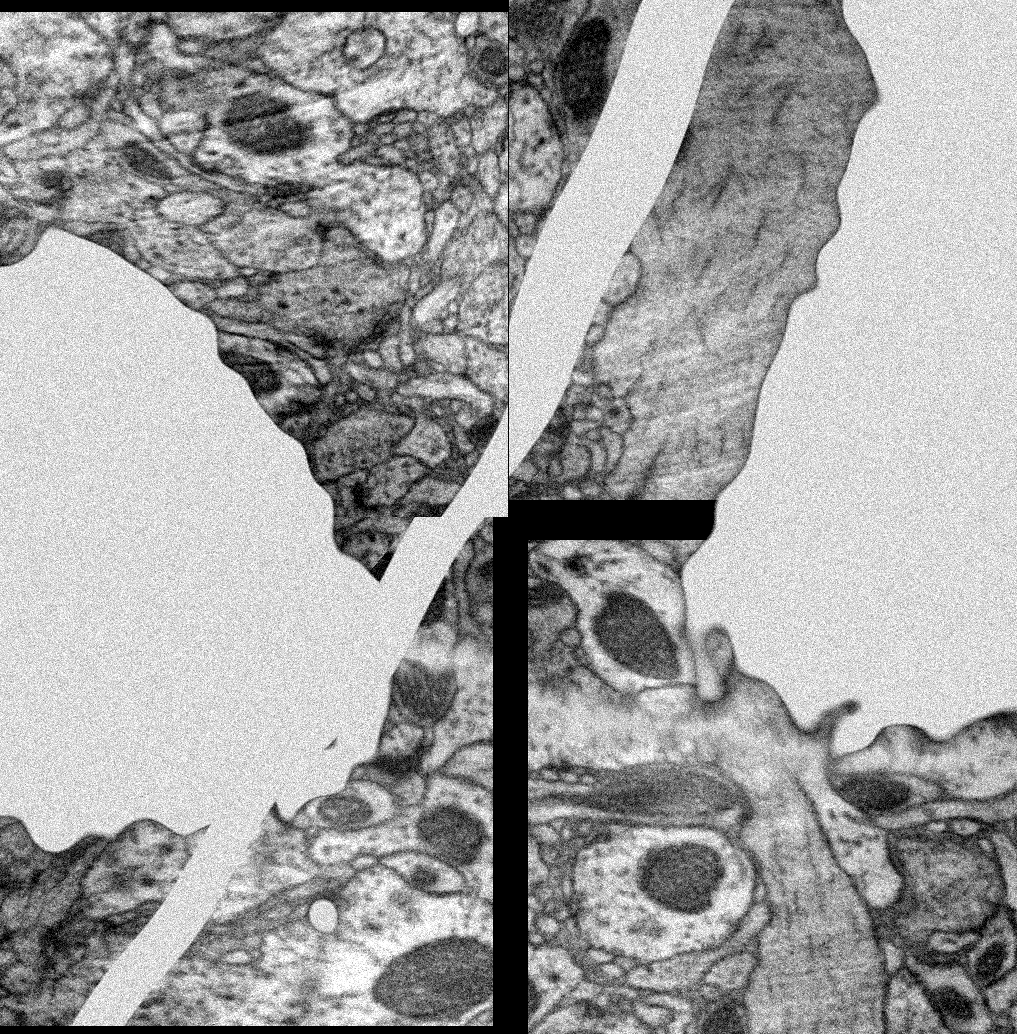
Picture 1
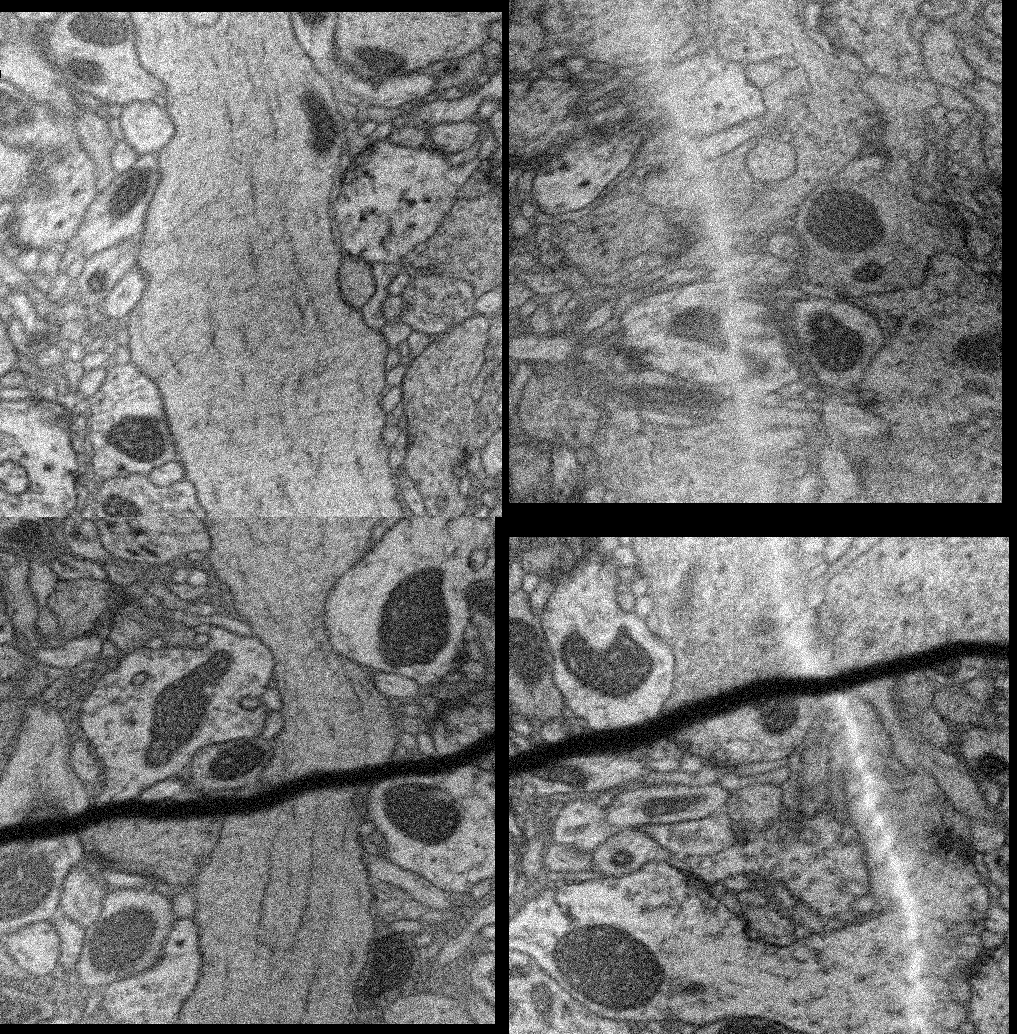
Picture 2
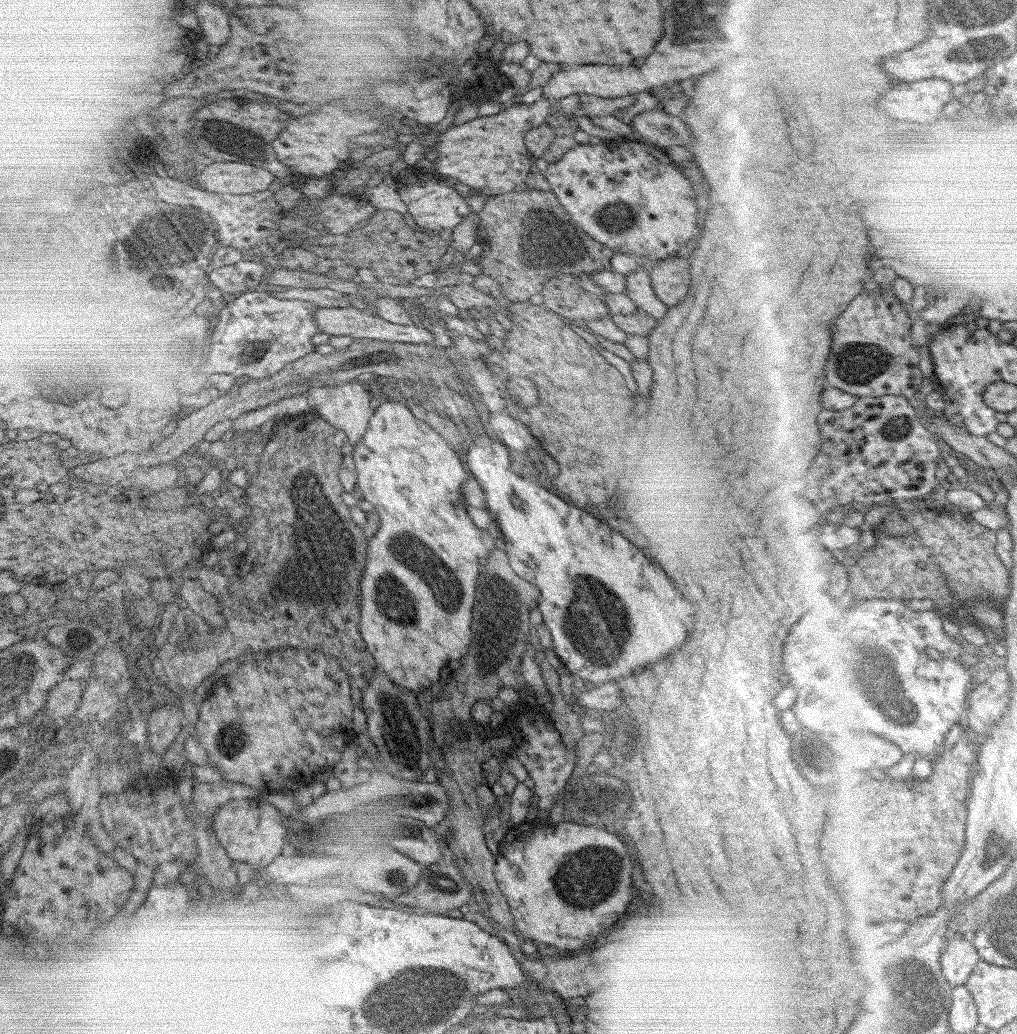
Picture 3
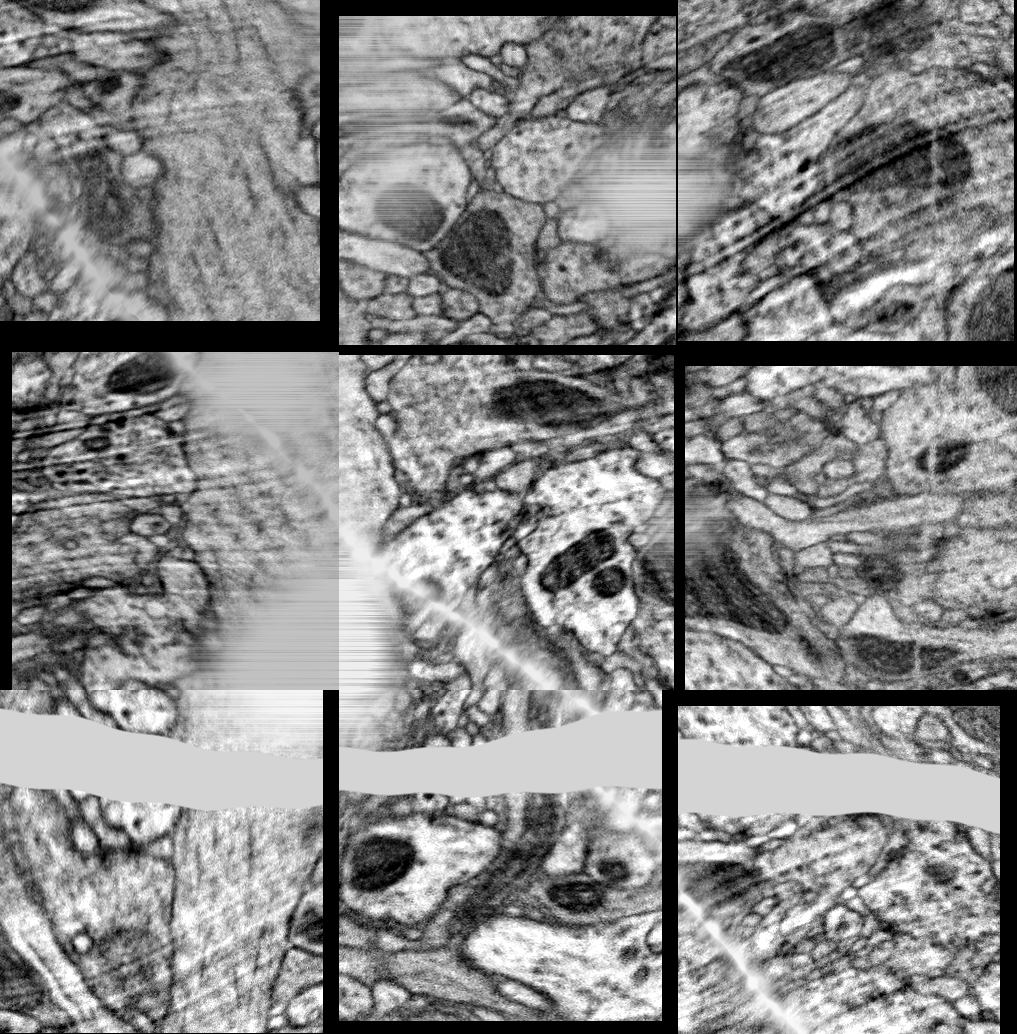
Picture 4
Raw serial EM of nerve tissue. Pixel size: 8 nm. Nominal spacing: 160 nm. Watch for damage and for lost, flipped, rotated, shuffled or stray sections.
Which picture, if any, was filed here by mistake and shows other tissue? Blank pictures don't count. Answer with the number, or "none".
none

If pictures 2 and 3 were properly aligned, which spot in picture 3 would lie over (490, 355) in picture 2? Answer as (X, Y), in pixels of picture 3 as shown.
(502, 332)

